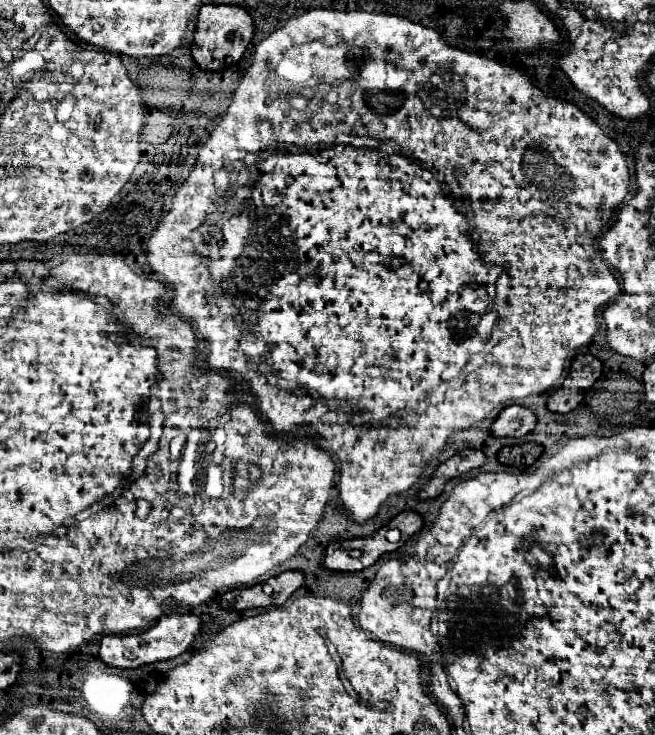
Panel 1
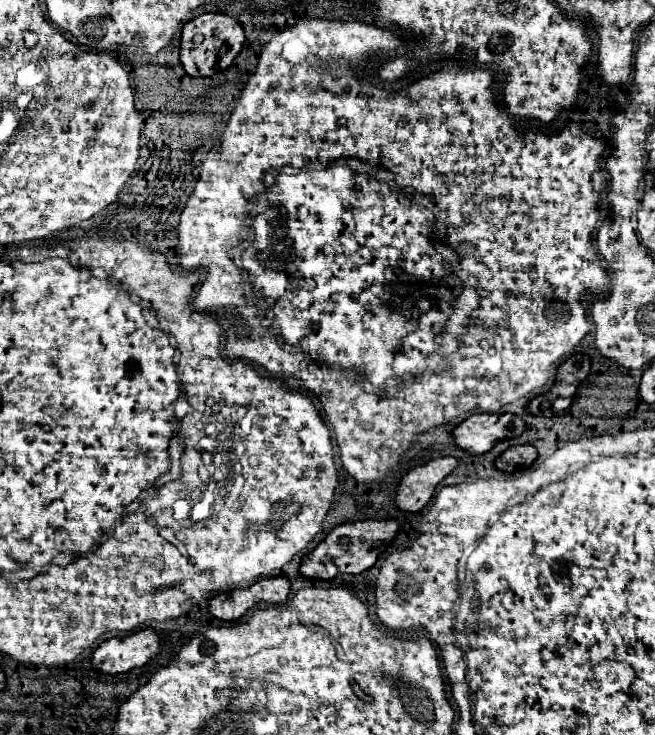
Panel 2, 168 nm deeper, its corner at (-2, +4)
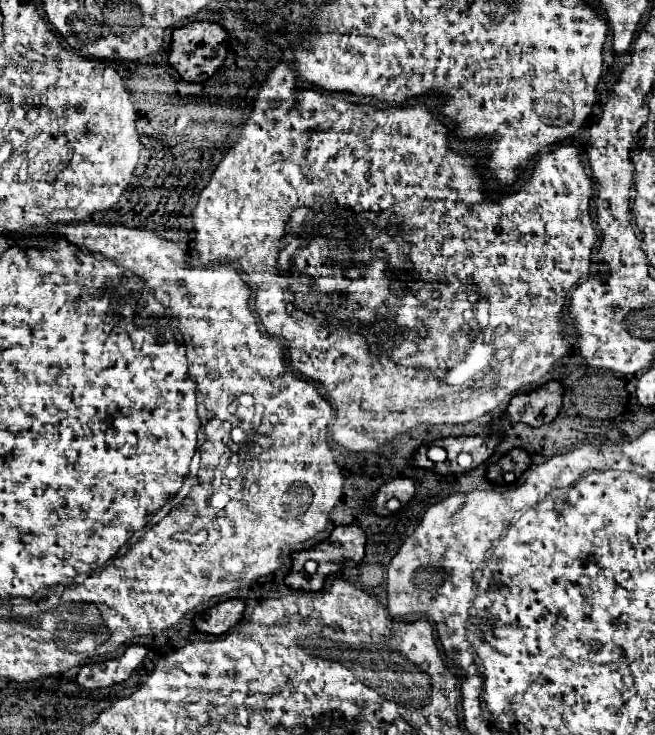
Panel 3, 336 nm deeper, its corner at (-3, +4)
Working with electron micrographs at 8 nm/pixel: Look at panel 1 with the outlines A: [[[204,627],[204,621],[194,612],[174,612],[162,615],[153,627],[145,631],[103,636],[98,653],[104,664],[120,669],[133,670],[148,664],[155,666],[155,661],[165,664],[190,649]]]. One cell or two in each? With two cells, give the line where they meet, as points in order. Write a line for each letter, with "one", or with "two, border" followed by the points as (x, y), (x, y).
A: one

